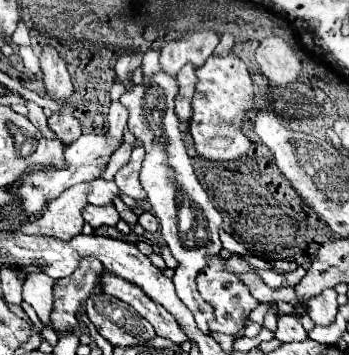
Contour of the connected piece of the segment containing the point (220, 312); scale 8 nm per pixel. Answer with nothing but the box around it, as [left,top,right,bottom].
[196,254,258,334]

